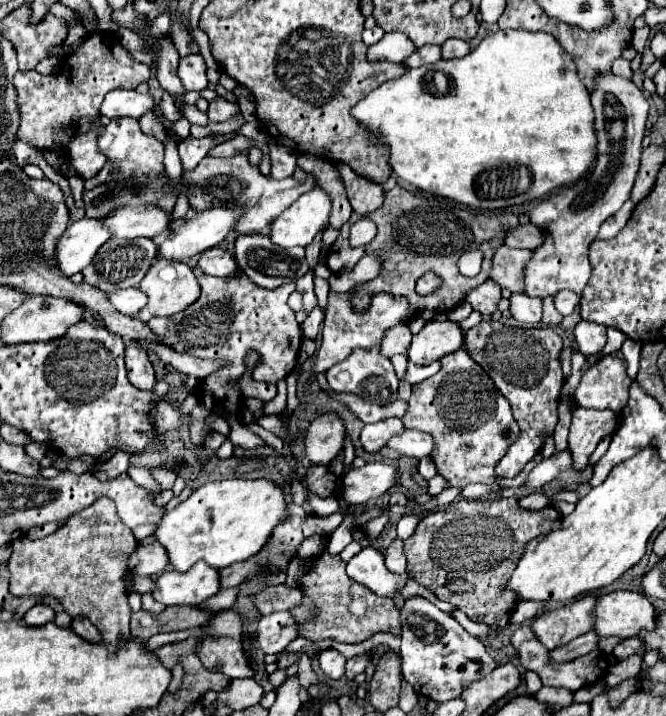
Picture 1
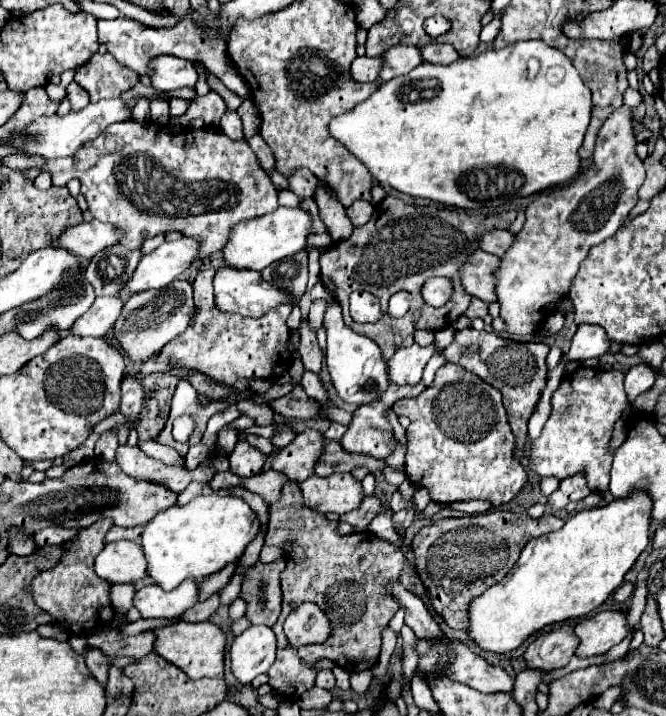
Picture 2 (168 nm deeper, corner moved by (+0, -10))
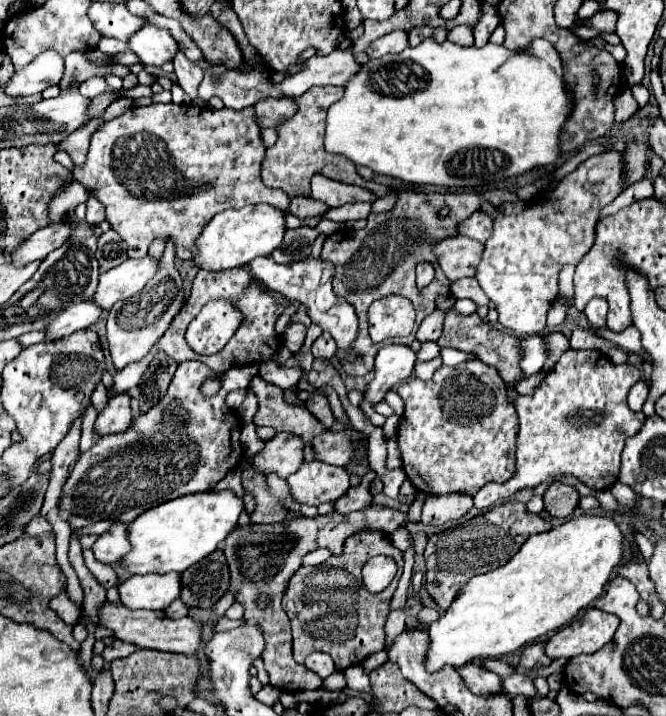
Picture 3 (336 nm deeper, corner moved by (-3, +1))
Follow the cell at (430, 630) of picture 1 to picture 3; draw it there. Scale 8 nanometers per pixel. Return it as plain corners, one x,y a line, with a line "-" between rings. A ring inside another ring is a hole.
507,675
501,679
501,685
503,685
503,691
507,695
525,695
525,697
535,697
535,687
533,687
533,681
527,677
527,675

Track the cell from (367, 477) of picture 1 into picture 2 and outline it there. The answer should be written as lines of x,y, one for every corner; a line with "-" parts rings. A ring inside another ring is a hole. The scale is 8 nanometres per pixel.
336,474
336,476
310,476
308,480
300,482
300,492
304,498
304,506
314,512
336,512
346,514
360,506
362,502
362,484
354,480
350,474

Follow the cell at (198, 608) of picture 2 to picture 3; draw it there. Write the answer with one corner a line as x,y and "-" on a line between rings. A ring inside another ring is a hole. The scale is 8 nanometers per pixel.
175,599
175,601
167,607
165,613
171,615
171,617
175,617
175,619
181,619
181,617
187,617
187,615
189,615
189,607
187,607
181,599

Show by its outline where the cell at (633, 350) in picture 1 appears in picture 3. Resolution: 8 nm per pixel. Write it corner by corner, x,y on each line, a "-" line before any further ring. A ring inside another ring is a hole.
641,379
641,381
639,381
639,383
629,391
629,395
627,395
629,409
631,409
631,411
641,411
641,407
643,407
643,403
645,403
647,395
649,395
647,383

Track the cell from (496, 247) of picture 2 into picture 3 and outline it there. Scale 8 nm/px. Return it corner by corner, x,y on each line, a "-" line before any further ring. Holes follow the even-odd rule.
475,211
467,221
463,221
463,225
459,227
459,233
485,243
493,233
493,219
483,211

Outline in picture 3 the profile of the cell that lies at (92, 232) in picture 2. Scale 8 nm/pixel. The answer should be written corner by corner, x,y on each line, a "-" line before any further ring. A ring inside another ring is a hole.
69,221
47,225
45,229
39,229
35,235
31,235
27,241
23,241
23,245
19,245
19,249
11,255
11,259
17,265
25,265
35,259
45,259
59,245
71,241
71,233
73,231
71,231

